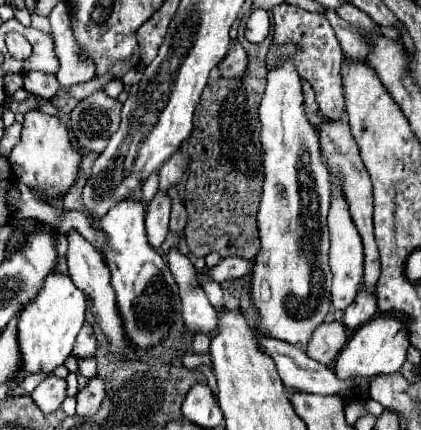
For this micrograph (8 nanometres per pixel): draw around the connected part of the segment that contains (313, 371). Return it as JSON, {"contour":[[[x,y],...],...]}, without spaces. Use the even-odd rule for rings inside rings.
{"contour":[[[260,338],[260,348],[270,354],[276,362],[276,368],[280,372],[280,378],[284,382],[284,386],[288,390],[306,390],[306,392],[312,392],[312,394],[338,394],[338,392],[344,392],[344,394],[350,394],[350,398],[366,398],[368,396],[368,380],[364,378],[346,378],[346,380],[340,380],[334,370],[326,364],[320,364],[316,360],[312,360],[304,350],[300,350],[298,346],[290,346],[288,342],[282,342],[282,340],[270,340],[270,338]]]}

